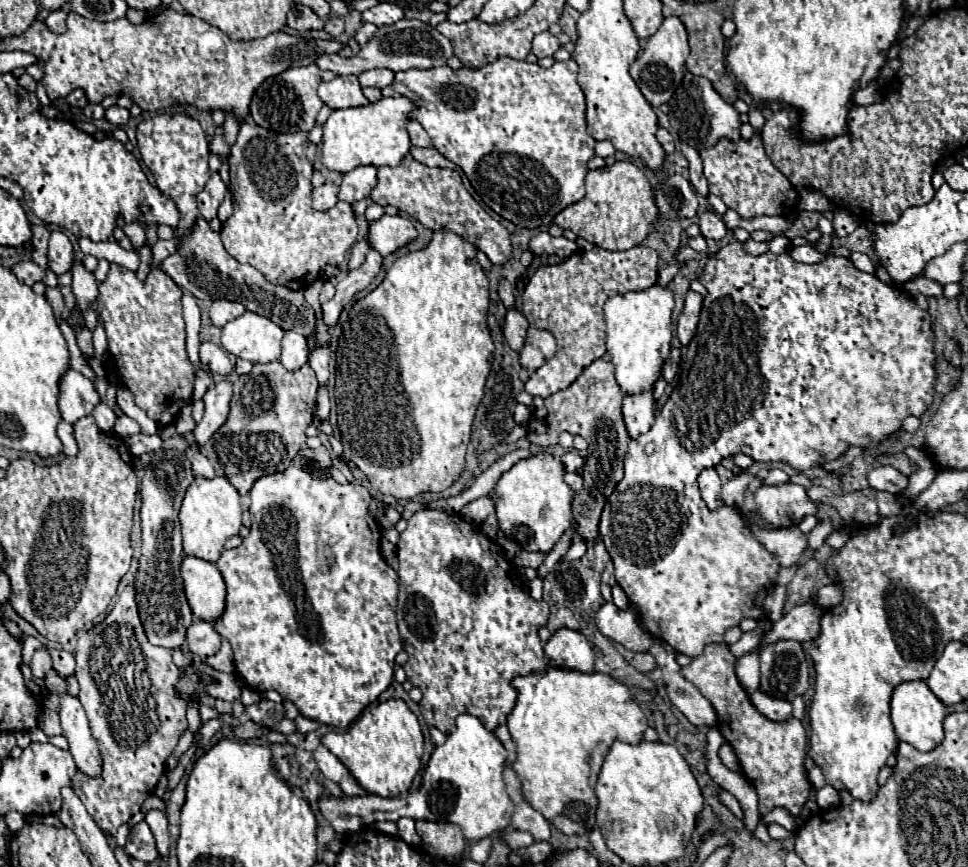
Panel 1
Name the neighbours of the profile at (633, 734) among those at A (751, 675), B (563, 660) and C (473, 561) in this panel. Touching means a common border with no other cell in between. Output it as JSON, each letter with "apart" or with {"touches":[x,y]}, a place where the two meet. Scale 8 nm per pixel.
{"A":"apart","B":{"touches":[571,669]},"C":{"touches":[517,689]}}

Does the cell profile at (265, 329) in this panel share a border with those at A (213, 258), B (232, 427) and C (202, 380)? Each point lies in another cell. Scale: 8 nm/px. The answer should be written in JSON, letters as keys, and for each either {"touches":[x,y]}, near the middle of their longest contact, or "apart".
{"A":{"touches":[266,317]},"B":{"touches":[266,362]},"C":"apart"}

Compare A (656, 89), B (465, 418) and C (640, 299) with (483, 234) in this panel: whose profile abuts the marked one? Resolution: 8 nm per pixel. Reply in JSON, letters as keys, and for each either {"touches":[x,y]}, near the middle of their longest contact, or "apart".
{"A":"apart","B":{"touches":[458,235]},"C":"apart"}

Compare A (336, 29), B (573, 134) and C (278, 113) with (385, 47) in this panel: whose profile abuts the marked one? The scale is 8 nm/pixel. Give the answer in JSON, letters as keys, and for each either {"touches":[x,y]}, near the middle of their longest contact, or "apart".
{"A":"apart","B":{"touches":[419,68]},"C":{"touches":[324,70]}}

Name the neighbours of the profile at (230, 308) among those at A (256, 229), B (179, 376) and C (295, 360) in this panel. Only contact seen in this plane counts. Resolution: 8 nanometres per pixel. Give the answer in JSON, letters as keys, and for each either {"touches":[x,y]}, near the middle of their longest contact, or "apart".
{"A":"apart","B":"apart","C":"apart"}

